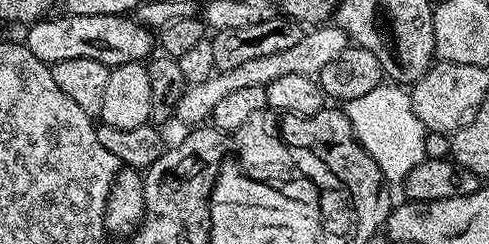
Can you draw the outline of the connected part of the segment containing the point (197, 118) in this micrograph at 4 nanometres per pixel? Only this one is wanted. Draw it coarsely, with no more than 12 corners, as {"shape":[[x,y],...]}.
{"shape":[[338,26],[304,31],[290,50],[216,71],[183,91],[175,116],[210,121],[213,106],[289,74],[318,77],[349,41]]}

